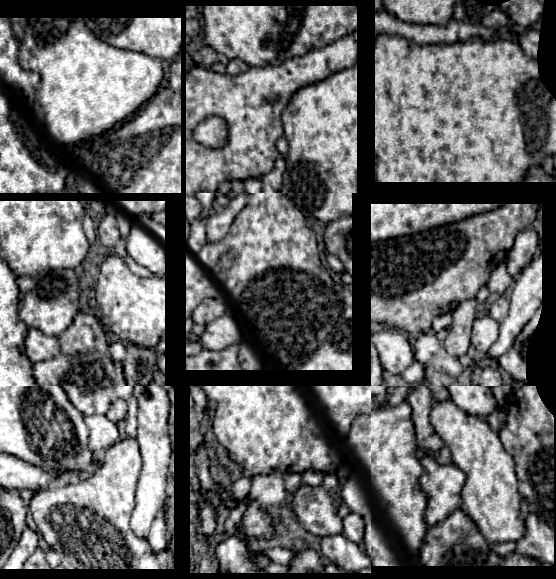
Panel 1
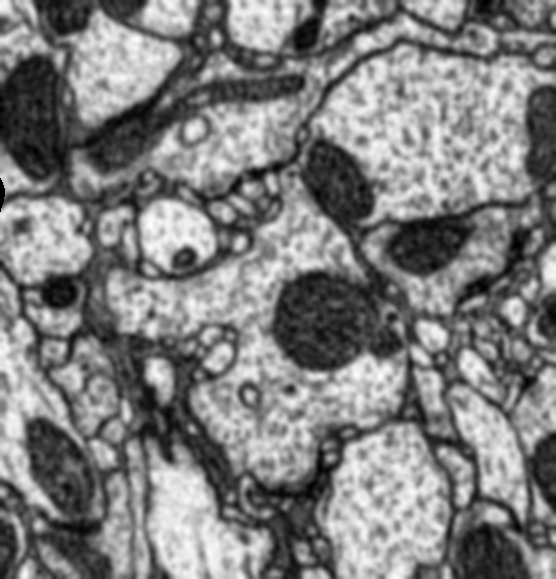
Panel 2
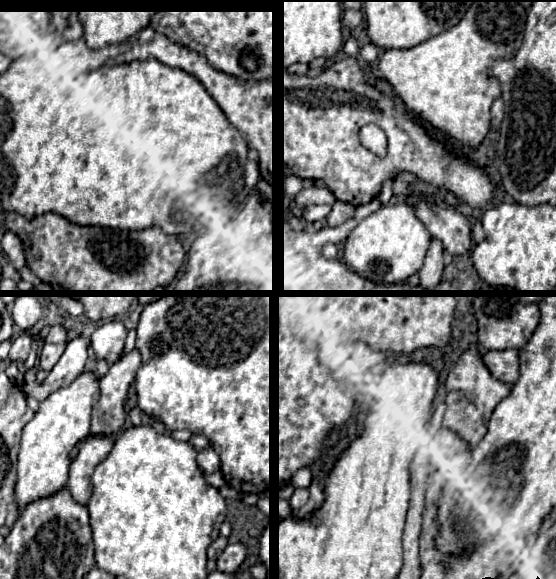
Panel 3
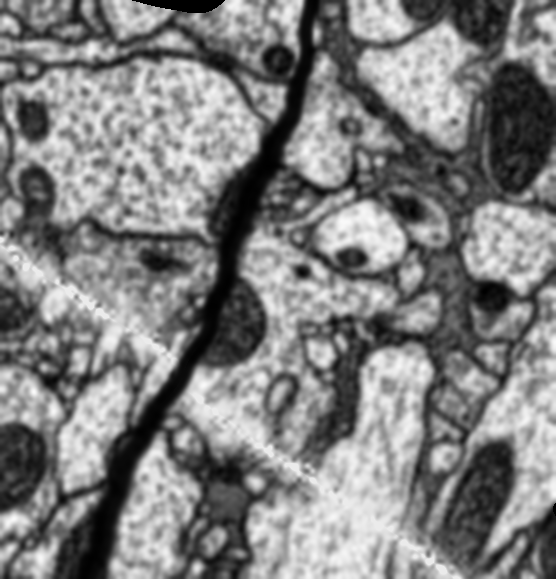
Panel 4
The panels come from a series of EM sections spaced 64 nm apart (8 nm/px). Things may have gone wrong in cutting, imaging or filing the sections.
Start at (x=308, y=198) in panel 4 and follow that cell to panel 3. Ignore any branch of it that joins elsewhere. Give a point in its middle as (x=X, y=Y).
(x=341, y=212)

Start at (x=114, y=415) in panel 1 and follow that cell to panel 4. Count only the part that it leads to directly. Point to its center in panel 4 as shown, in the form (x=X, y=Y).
(x=440, y=429)

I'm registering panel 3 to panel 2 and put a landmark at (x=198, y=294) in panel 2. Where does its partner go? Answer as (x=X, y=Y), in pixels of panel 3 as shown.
(x=363, y=307)

